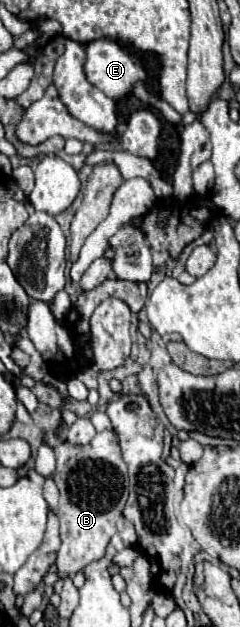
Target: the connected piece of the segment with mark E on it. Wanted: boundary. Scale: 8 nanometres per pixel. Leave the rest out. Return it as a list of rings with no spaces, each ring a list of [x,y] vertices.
[[[97,39],[97,41],[91,41],[87,45],[87,61],[85,61],[85,69],[87,69],[87,79],[103,89],[103,93],[107,93],[107,97],[111,97],[113,101],[121,101],[123,97],[131,95],[133,91],[133,85],[137,81],[145,81],[147,79],[147,71],[141,63],[141,59],[129,51],[125,45],[121,45],[119,41],[115,39]]]

